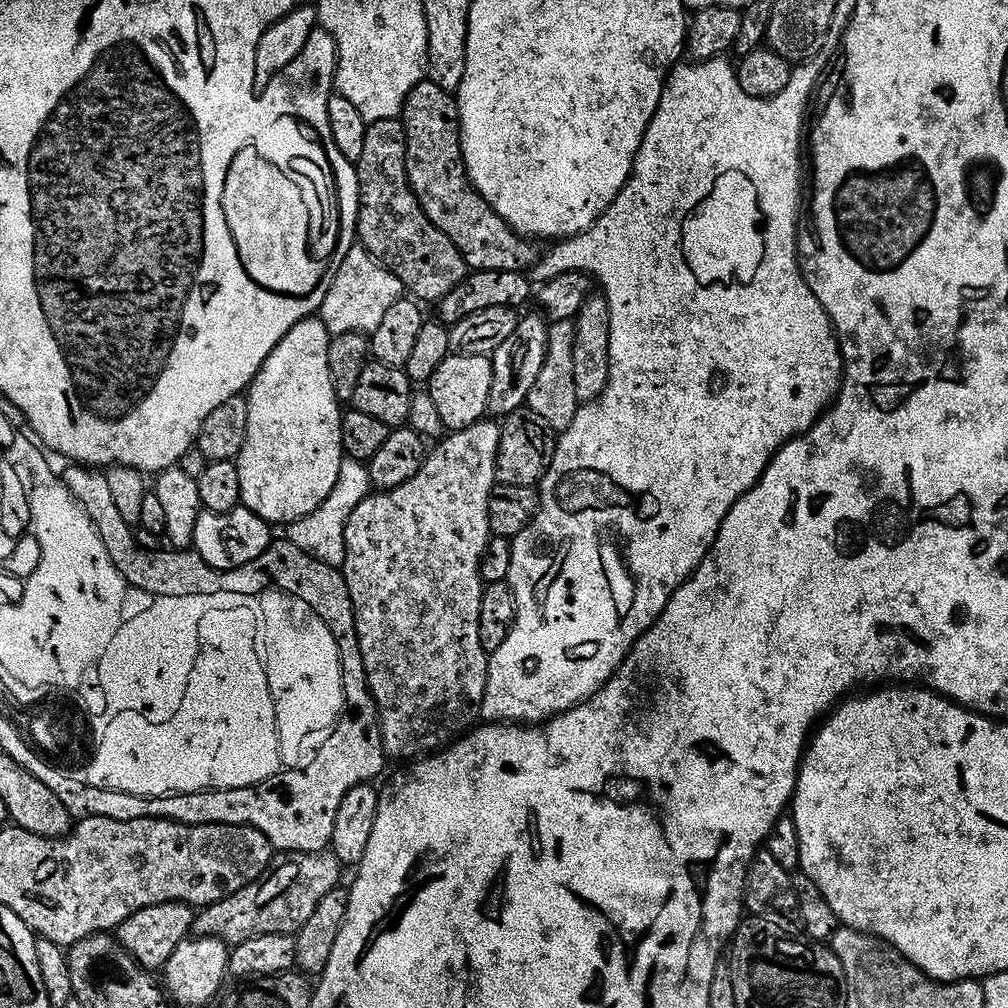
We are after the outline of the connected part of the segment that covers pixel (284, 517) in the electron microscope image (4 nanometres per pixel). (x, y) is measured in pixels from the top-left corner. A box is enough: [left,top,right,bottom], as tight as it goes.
[235,318,346,526]

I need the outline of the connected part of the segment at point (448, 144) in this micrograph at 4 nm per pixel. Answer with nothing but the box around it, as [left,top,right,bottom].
[404,80,538,272]

